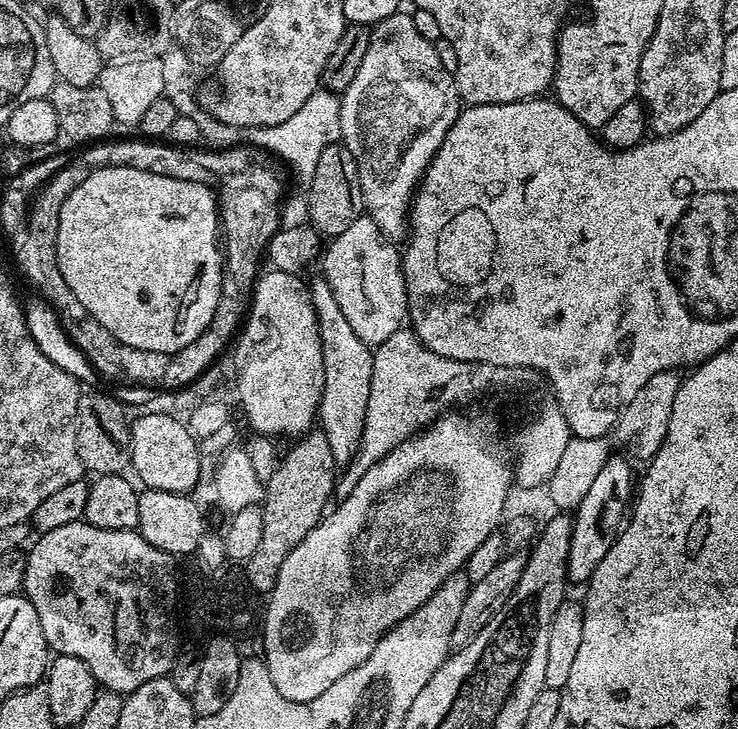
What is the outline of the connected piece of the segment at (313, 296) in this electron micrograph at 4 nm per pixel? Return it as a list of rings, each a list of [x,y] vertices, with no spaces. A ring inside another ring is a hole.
[[[316,278],[308,284],[310,302],[318,318],[318,336],[322,342],[322,366],[324,385],[318,413],[318,428],[326,434],[330,442],[330,452],[334,454],[337,465],[351,465],[360,449],[363,430],[366,426],[366,410],[370,402],[370,378],[374,374],[372,365],[373,349],[350,327],[350,322],[334,298],[334,290],[323,278]]]

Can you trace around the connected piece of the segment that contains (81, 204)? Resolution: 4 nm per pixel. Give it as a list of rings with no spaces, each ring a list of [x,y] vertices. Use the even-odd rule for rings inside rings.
[[[114,165],[108,168],[93,168],[89,177],[84,182],[79,183],[70,196],[62,205],[61,214],[58,216],[58,232],[57,232],[57,244],[56,244],[56,256],[57,256],[57,270],[62,274],[62,278],[65,279],[66,286],[74,292],[74,295],[82,306],[86,308],[90,315],[97,319],[102,326],[106,326],[107,330],[110,330],[111,334],[118,341],[125,343],[126,346],[137,347],[138,350],[154,350],[162,351],[167,354],[175,354],[182,350],[184,346],[189,346],[190,343],[194,342],[196,338],[208,326],[210,326],[211,320],[214,318],[216,309],[218,308],[219,296],[222,294],[222,284],[225,278],[225,256],[222,251],[222,233],[221,233],[221,221],[220,221],[220,210],[217,207],[217,193],[213,191],[207,183],[199,184],[196,181],[183,181],[182,178],[167,177],[165,174],[156,174],[150,170],[132,169],[122,165]]]

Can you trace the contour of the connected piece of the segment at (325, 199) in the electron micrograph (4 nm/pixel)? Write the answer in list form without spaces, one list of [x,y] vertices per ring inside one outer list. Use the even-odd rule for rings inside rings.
[[[337,142],[326,146],[318,158],[318,167],[314,169],[314,178],[306,185],[308,201],[308,218],[311,227],[320,233],[321,237],[331,238],[342,234],[364,211],[362,186],[358,182],[358,166],[354,162],[354,154],[344,143]]]

